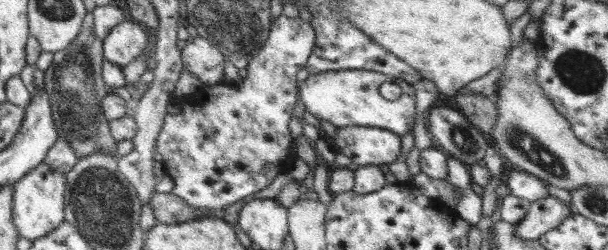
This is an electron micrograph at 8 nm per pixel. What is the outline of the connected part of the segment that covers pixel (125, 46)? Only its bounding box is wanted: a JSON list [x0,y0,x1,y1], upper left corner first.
[103,21,149,67]

